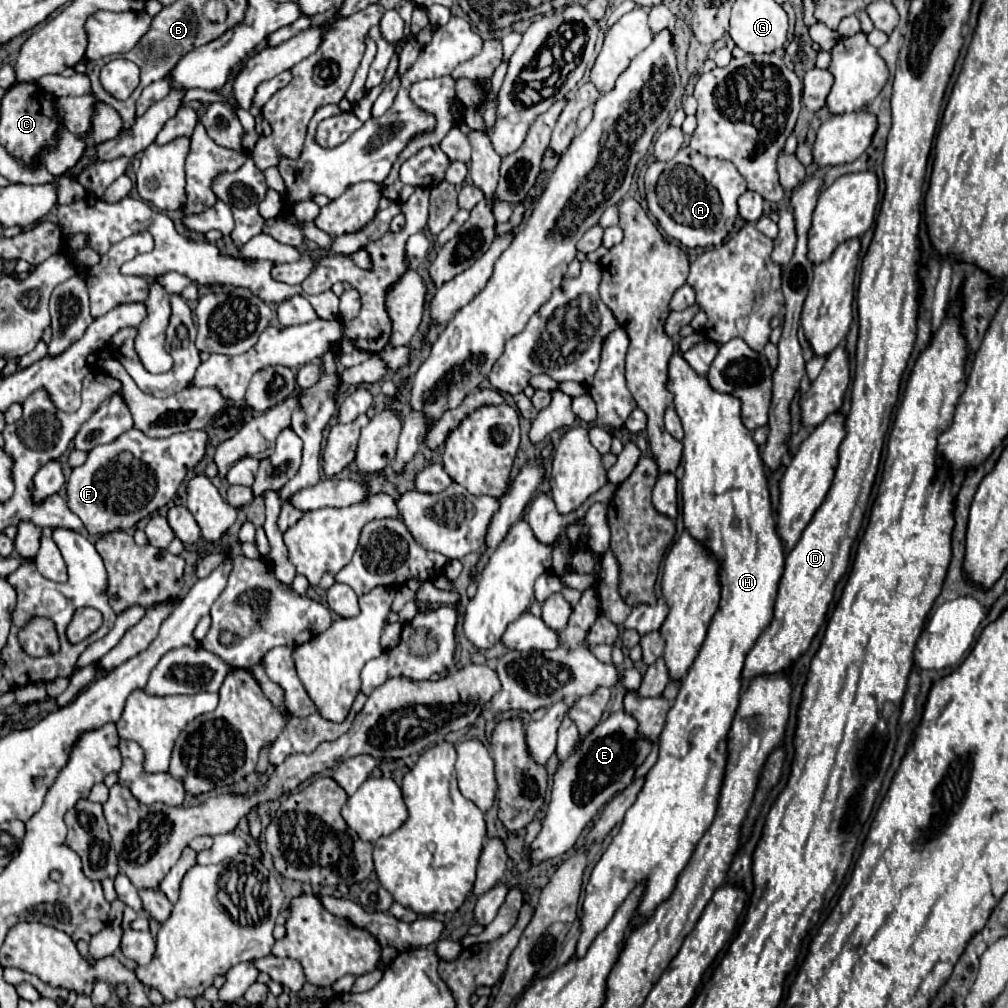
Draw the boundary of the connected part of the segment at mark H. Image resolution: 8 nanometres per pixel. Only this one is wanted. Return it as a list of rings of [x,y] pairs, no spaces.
[[[674,352],[668,364],[668,392],[674,396],[674,408],[684,426],[684,478],[682,484],[682,512],[684,524],[696,540],[706,542],[708,550],[716,554],[722,562],[720,582],[722,582],[722,600],[720,608],[712,618],[706,640],[690,666],[674,706],[666,716],[666,726],[660,734],[660,756],[654,768],[646,774],[644,788],[640,790],[636,802],[624,816],[620,832],[614,836],[608,850],[602,854],[598,864],[592,870],[590,882],[586,886],[584,898],[584,916],[582,916],[582,936],[576,946],[576,956],[584,956],[592,940],[604,926],[612,920],[616,908],[626,900],[626,896],[636,888],[638,882],[646,880],[644,902],[640,902],[638,914],[644,916],[648,910],[654,910],[676,884],[692,846],[700,840],[700,834],[708,828],[716,814],[716,802],[720,798],[720,786],[724,780],[724,766],[728,760],[728,742],[726,736],[730,731],[733,718],[739,706],[742,688],[742,668],[748,652],[752,650],[756,638],[764,632],[768,622],[772,622],[772,606],[776,600],[776,586],[780,574],[784,572],[784,548],[776,532],[776,520],[772,516],[770,492],[766,480],[766,468],[760,458],[758,444],[754,442],[752,432],[744,426],[740,418],[740,400],[732,394],[718,392],[710,386],[706,376],[700,376],[684,358],[682,352]]]

